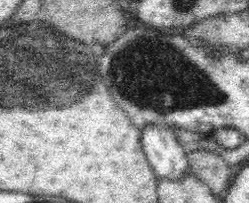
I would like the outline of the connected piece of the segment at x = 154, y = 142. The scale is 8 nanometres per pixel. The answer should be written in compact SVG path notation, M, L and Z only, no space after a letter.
M145 124L140 132L141 150L157 178L179 178L190 166L186 153L170 129Z

